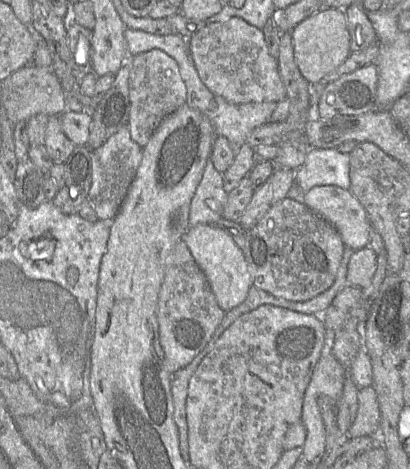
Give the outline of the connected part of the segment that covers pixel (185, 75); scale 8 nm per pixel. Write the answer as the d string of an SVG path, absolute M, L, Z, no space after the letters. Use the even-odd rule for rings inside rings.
M126 28L124 32L129 57L147 52L152 49L160 49L171 56L177 63L180 75L186 86L186 104L200 111L211 123L216 136L227 138L233 147L234 156L240 147L246 143L248 135L256 128L270 122L277 103L275 102L249 102L234 104L221 96L213 94L201 81L188 52L188 39L178 34L157 35L141 30Z

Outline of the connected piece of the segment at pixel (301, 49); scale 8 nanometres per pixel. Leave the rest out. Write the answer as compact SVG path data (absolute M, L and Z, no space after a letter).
M324 7L299 23L290 32L294 58L302 76L311 84L319 83L350 55L350 34L343 9Z

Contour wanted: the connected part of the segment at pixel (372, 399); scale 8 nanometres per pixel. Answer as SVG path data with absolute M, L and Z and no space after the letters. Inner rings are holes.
M370 385L359 389L357 398L358 409L355 420L348 431L349 438L379 432L380 409L374 387Z

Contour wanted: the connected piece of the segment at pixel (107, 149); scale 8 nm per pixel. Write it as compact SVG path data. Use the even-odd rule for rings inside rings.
M128 125L110 136L100 147L91 151L92 179L88 199L98 220L114 219L141 163L142 149L131 138Z

